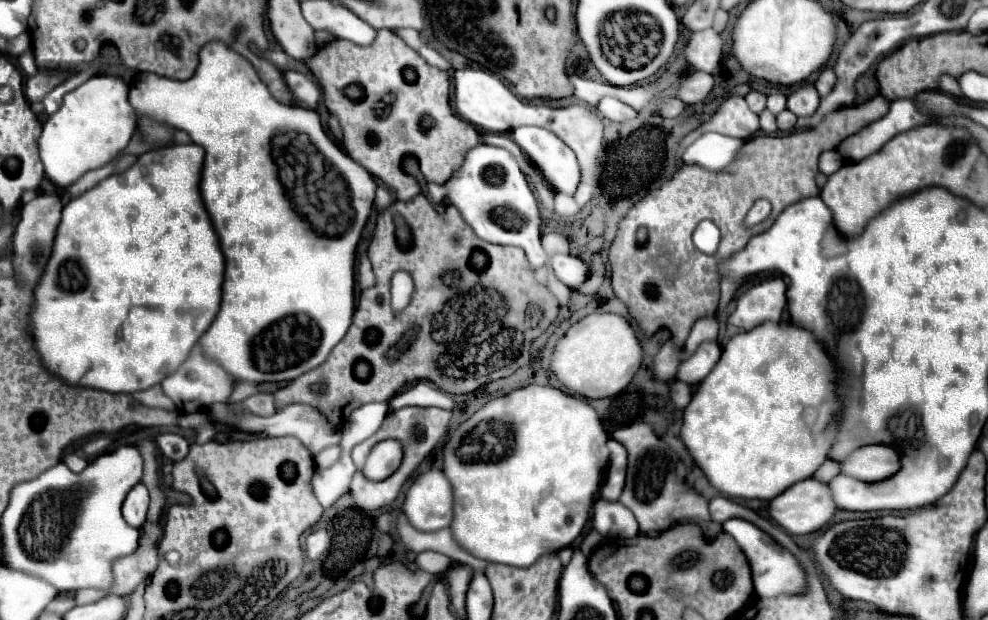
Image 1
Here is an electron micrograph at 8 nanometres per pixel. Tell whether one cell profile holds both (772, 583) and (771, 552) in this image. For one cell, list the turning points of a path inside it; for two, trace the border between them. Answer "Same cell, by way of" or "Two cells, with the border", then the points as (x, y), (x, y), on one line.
Same cell, by way of (774, 581)

